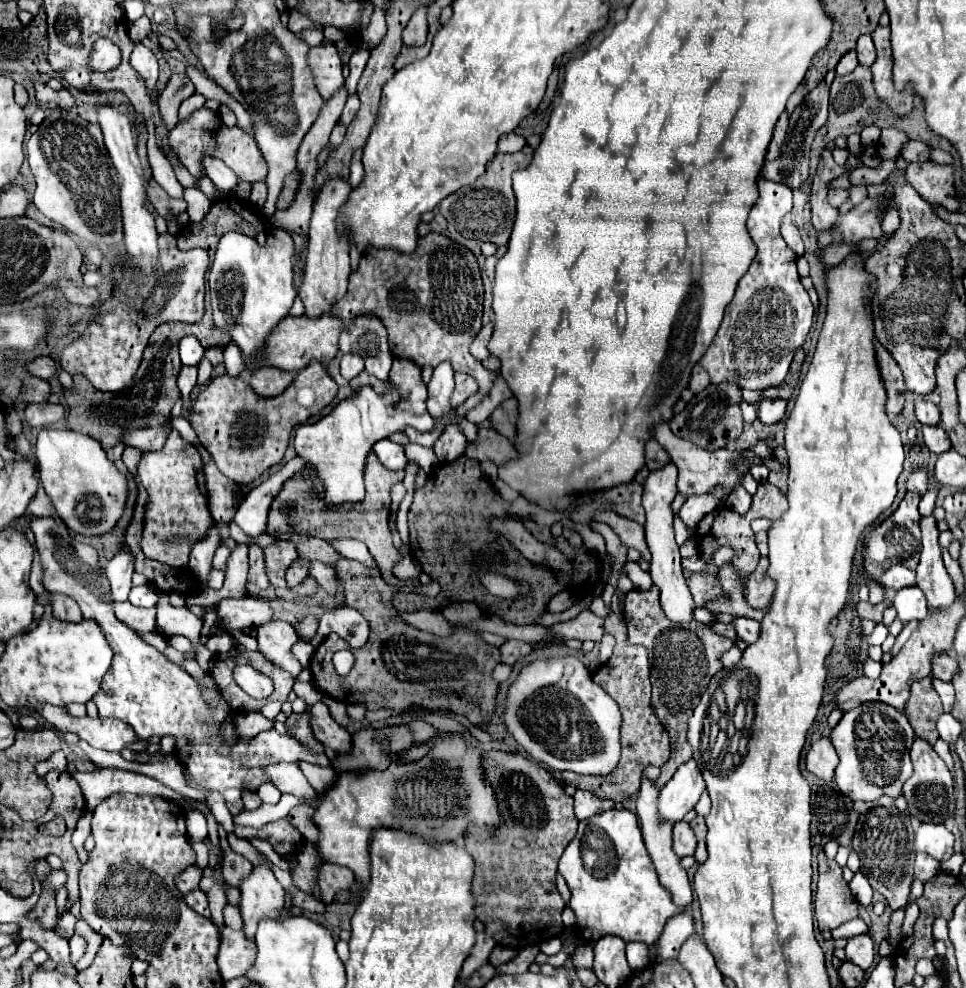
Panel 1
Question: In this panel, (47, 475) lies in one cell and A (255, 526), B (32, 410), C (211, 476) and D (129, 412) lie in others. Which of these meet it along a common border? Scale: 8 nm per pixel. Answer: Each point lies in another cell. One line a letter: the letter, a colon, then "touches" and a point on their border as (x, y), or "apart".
A: apart
B: touches (47, 426)
C: apart
D: touches (86, 435)

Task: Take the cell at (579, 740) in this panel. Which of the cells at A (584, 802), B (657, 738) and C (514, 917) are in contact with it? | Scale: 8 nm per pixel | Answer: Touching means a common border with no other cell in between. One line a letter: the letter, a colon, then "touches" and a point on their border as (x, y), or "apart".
A: apart
B: touches (619, 733)
C: touches (537, 762)

